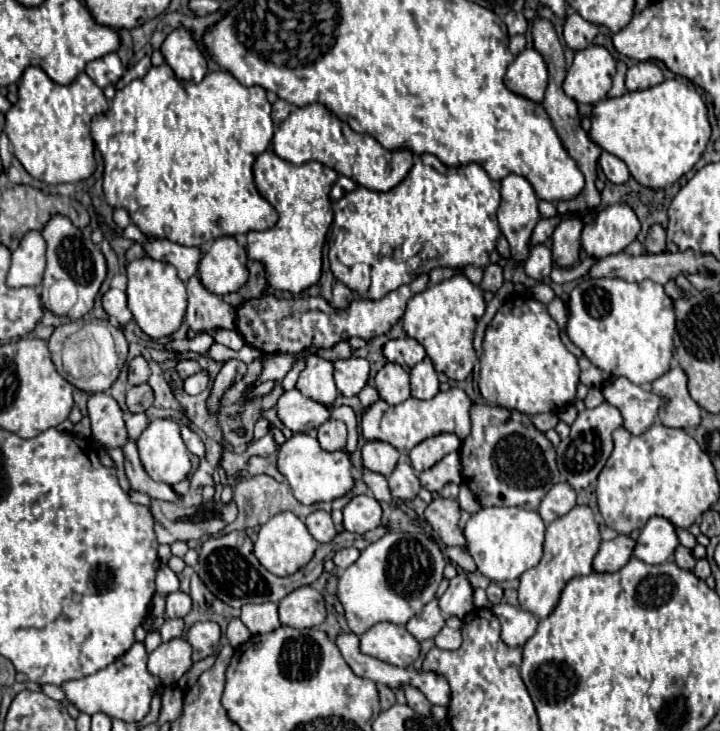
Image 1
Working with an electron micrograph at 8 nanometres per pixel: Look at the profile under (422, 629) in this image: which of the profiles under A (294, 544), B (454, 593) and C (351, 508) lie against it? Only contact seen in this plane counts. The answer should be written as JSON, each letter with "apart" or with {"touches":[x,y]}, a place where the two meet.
{"A":"apart","B":{"touches":[440,609]},"C":"apart"}

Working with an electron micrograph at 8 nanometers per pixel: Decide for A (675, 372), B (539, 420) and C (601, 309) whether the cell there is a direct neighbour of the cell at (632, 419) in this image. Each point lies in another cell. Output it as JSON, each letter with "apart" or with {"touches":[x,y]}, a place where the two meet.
{"A":{"touches":[660,396]},"B":"apart","C":{"touches":[631,381]}}

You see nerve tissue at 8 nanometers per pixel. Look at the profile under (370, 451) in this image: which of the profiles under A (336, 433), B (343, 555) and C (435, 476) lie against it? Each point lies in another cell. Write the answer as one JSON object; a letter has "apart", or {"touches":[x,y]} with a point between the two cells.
{"A":"apart","B":"apart","C":"apart"}

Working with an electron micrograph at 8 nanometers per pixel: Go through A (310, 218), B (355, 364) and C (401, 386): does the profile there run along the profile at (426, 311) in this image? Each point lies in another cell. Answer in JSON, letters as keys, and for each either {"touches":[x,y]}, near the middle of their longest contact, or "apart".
{"A":"apart","B":"apart","C":"apart"}

